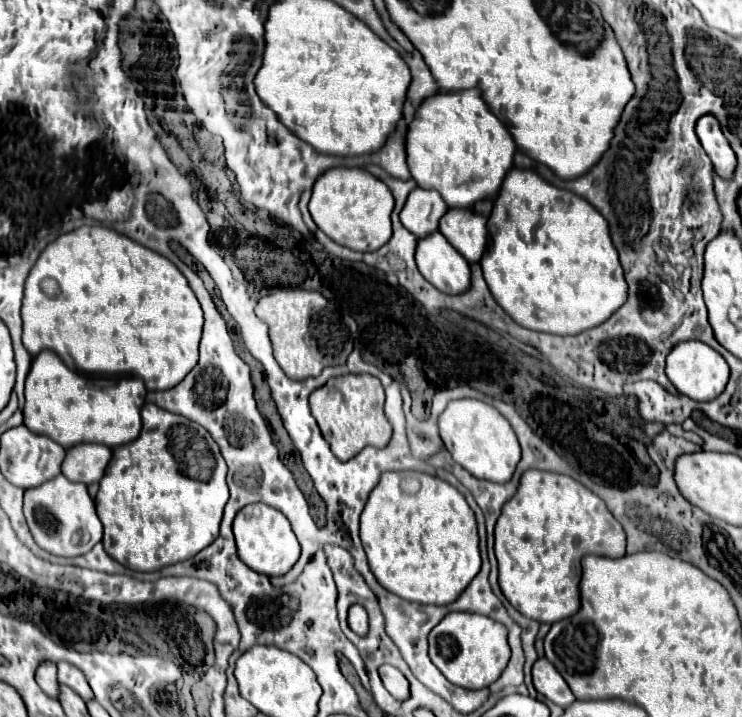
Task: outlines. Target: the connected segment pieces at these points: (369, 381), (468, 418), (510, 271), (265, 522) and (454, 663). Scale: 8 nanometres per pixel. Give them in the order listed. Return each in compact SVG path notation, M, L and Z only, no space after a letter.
M346 374L330 378L322 388L310 394L310 408L334 456L344 462L354 458L366 446L384 448L392 438L392 426L382 410L384 388L376 376Z
M472 398L452 400L438 416L438 430L454 462L466 468L474 478L502 484L514 474L514 468L520 460L520 444L508 420L494 406Z
M508 170L490 214L490 242L480 258L484 280L494 300L520 326L548 334L580 334L606 322L626 298L626 280L618 260L618 252L610 240L608 222L584 198L568 190L560 190L542 180L532 170Z
M266 504L244 506L234 518L234 536L238 556L254 572L266 576L284 576L286 572L292 570L294 562L300 558L300 544L292 532L288 518L282 512L276 512L276 508L270 508Z
M450 612L436 624L428 636L430 640L430 660L434 666L456 686L476 690L490 686L506 668L510 660L510 646L506 638L506 628L482 614L470 612Z

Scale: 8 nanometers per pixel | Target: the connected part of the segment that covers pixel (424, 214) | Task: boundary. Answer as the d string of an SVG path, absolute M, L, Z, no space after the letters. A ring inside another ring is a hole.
M414 188L400 212L400 220L416 238L424 238L438 230L438 220L446 210L448 206L436 190Z

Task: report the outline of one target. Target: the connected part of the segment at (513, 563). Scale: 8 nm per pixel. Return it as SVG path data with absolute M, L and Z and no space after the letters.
M526 470L522 474L516 494L502 508L494 536L502 594L518 612L546 624L554 624L576 614L580 606L578 584L582 574L582 556L596 554L606 558L620 558L626 554L626 534L620 522L610 514L610 510L606 510L606 504L578 480L544 470Z

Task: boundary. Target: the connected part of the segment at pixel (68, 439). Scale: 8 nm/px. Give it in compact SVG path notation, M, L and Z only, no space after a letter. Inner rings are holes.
M44 350L34 356L26 378L24 426L36 434L46 434L64 448L82 442L120 446L132 442L140 434L140 410L144 400L146 386L140 378L84 376L64 366L52 350Z

